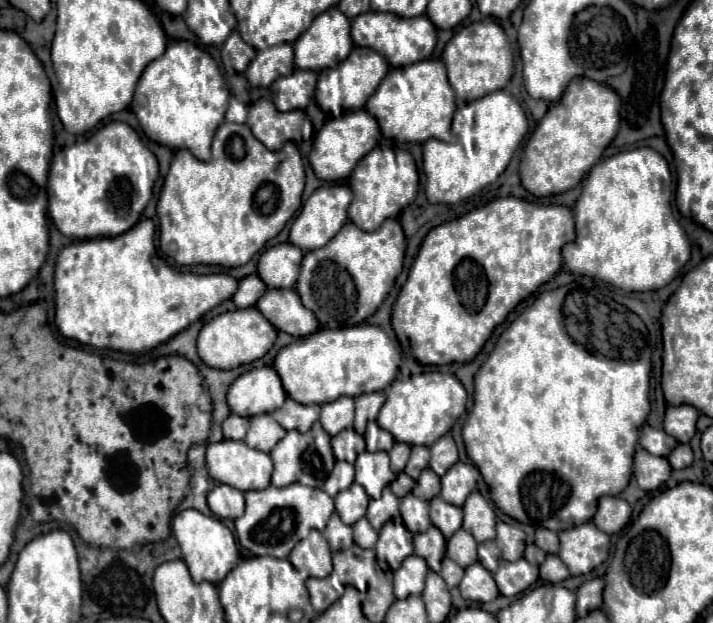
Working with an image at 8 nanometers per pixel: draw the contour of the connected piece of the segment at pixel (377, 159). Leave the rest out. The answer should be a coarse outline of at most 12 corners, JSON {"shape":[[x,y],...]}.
{"shape":[[379,145],[349,177],[349,219],[373,231],[415,199],[409,151]]}

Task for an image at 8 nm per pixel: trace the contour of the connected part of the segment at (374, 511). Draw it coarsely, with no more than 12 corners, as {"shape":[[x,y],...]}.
{"shape":[[389,487],[369,501],[367,519],[373,529],[399,517],[399,499]]}

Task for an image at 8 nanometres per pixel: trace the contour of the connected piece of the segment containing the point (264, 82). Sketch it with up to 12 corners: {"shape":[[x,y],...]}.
{"shape":[[293,43],[255,51],[247,67],[253,87],[269,87],[295,69]]}

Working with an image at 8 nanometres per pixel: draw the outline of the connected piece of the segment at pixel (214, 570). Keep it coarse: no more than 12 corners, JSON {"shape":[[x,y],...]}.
{"shape":[[185,509],[173,535],[193,581],[219,585],[237,565],[233,533]]}

